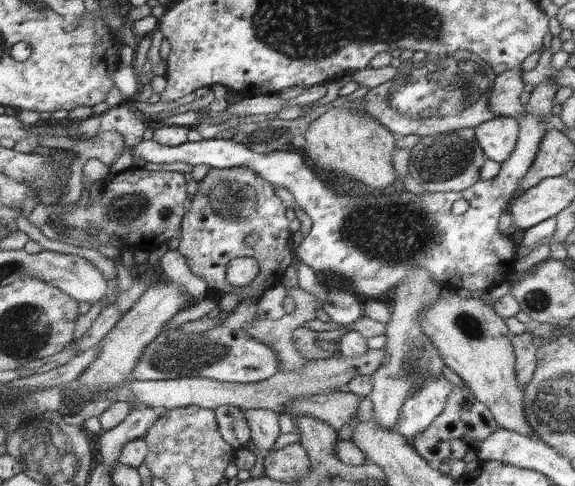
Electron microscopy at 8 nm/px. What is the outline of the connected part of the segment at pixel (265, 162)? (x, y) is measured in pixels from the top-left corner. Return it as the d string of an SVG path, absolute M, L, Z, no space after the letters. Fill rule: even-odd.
M548 79L546 83L537 85L530 93L528 103L524 104L527 113L519 119L520 131L519 141L516 149L512 152L511 159L502 163L502 167L493 179L486 181L479 180L476 184L470 186L462 192L434 192L428 190L424 195L410 193L402 187L397 192L369 194L368 197L352 196L336 190L332 186L326 187L326 182L321 180L312 169L308 160L302 155L283 149L282 151L272 151L268 153L256 153L252 149L230 140L204 140L200 142L188 142L180 146L162 146L154 140L142 140L132 148L132 157L140 158L144 162L154 162L154 164L172 164L172 162L184 162L184 164L206 164L211 169L216 168L234 168L248 167L256 169L264 180L271 181L277 187L286 188L294 195L300 208L310 216L313 225L308 236L304 237L302 244L297 248L297 257L300 262L311 266L316 274L323 279L331 273L340 274L340 278L348 282L351 289L357 296L364 301L367 300L385 300L387 292L398 288L404 279L407 279L408 271L412 267L421 266L428 272L432 273L434 280L444 289L457 290L466 289L469 292L483 291L490 292L495 286L502 284L514 272L514 264L517 258L514 258L514 250L518 244L510 240L510 235L500 234L496 230L498 216L500 212L509 210L511 200L518 194L517 184L523 176L527 174L528 169L535 163L536 156L540 150L540 144L546 132L550 130L550 125L544 121L544 117L551 113L554 106L552 100L555 98L558 83L554 79ZM456 200L468 200L468 210L461 214L452 213L452 204Z

